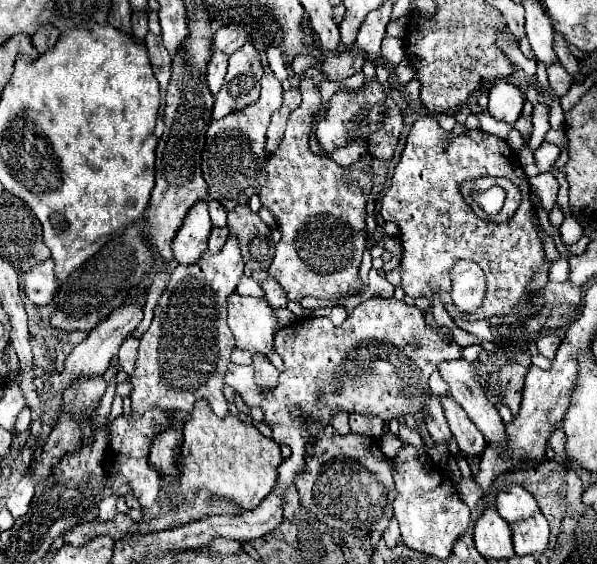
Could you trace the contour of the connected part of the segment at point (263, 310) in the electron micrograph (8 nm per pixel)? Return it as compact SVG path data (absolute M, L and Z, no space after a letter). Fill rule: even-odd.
M232 293L228 297L228 327L232 329L236 337L236 347L250 351L250 355L262 355L270 357L274 353L274 337L278 333L278 319L274 315L274 309L264 297L240 297L238 293Z

